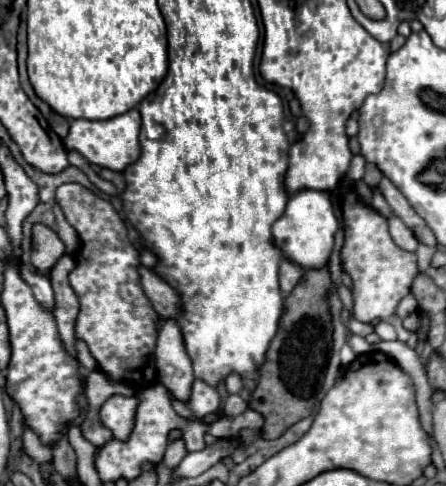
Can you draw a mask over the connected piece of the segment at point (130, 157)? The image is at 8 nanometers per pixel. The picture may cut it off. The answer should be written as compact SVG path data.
M131 109L123 115L117 115L107 121L87 121L75 119L63 145L67 151L79 151L89 163L107 167L113 171L123 171L127 165L139 159L139 131L141 131L141 115L137 109Z

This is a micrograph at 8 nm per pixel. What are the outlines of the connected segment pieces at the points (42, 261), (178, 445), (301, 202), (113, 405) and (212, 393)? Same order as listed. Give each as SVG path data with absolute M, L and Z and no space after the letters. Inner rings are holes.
M47 225L33 227L33 251L31 263L35 265L37 273L49 275L55 263L65 255L65 245L59 235Z
M181 435L181 437L175 437L175 439L169 443L163 461L165 461L167 467L177 467L177 465L181 463L181 459L183 459L187 453L189 453L189 451L187 451L185 441L183 441L183 435Z
M301 189L289 197L285 213L273 223L275 245L281 247L283 255L293 263L307 267L323 267L333 251L333 235L339 229L339 221L333 209L329 191Z
M113 395L109 397L99 409L99 421L103 427L111 429L113 437L119 441L127 441L135 427L135 413L137 413L139 399Z
M195 379L187 405L193 413L189 421L195 421L195 419L203 419L207 413L217 413L219 405L221 405L221 399L219 399L219 393L217 393L215 387L207 385L201 379Z

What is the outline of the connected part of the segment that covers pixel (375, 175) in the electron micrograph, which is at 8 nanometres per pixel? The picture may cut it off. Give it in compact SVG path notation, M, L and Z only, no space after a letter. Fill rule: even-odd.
M367 163L367 167L365 167L365 175L363 175L363 181L365 181L371 189L375 189L375 187L379 185L381 177L383 177L383 173L381 173L373 163Z

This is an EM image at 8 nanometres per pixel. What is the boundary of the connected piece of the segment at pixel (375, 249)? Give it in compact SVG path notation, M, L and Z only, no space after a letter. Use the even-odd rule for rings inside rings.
M351 191L343 205L345 221L345 245L341 251L347 273L353 279L353 311L363 323L373 319L387 319L395 313L399 301L409 293L411 283L417 275L415 253L397 247L389 235L389 225L377 211L367 209L359 203L355 191Z

